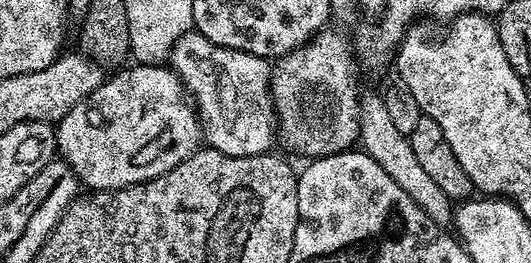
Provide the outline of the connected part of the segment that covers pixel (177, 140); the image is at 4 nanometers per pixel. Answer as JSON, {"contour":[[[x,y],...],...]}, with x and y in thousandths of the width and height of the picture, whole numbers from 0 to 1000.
{"contour":[[[250,240],[249,259],[241,255],[228,255],[220,289],[205,285],[185,342],[177,342],[177,357],[147,388],[147,403],[139,403],[139,418],[132,418],[132,433],[119,441],[104,475],[111,605],[134,631],[145,688],[166,711],[160,719],[209,722],[273,700],[279,684],[311,669],[379,559],[375,437],[322,255],[258,240]]]}

